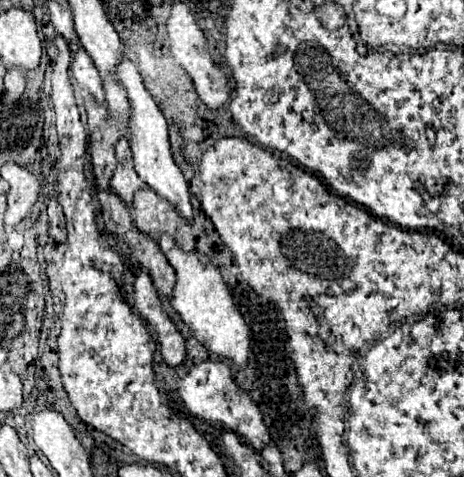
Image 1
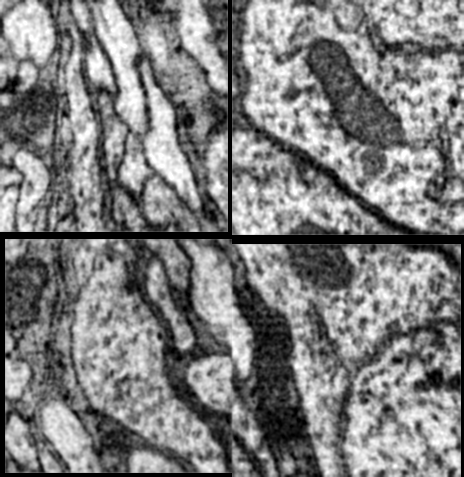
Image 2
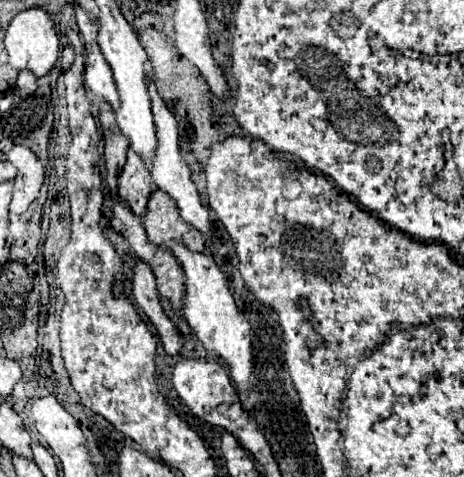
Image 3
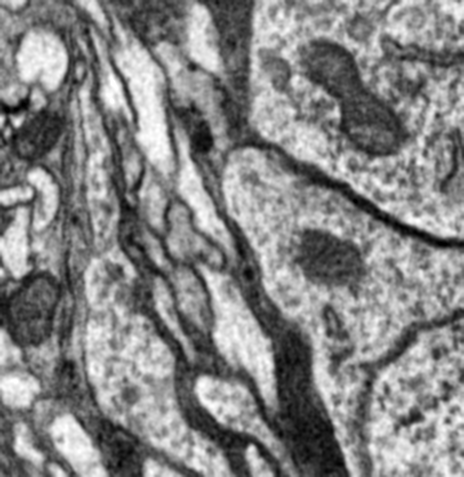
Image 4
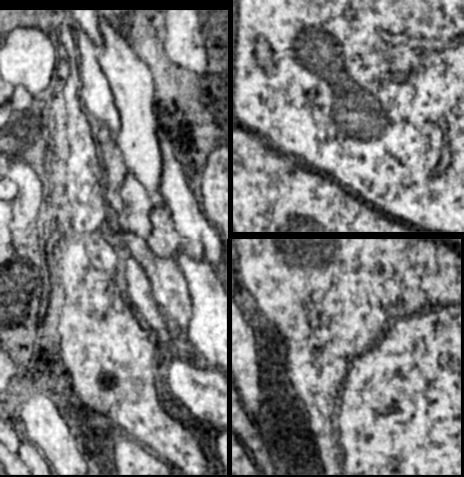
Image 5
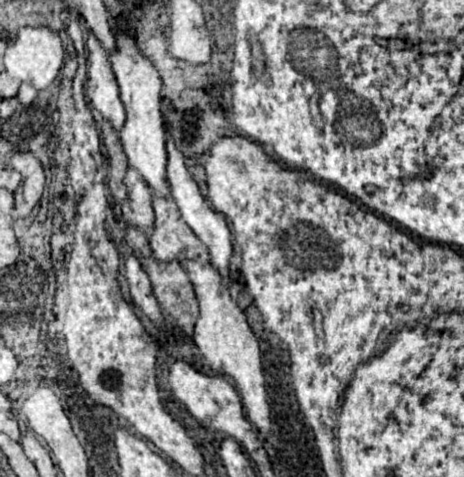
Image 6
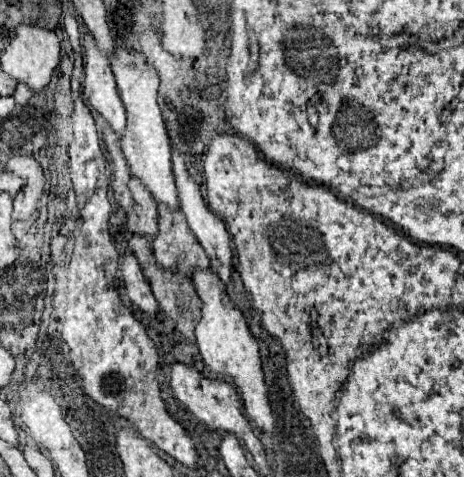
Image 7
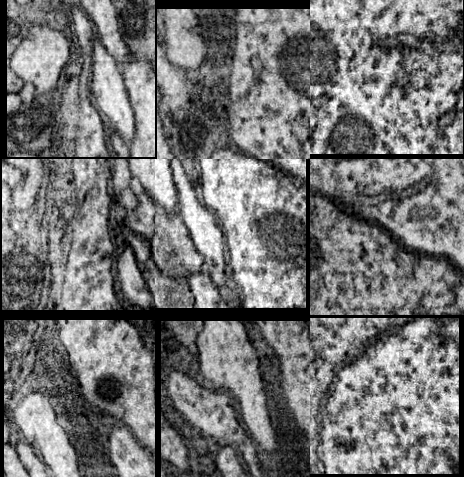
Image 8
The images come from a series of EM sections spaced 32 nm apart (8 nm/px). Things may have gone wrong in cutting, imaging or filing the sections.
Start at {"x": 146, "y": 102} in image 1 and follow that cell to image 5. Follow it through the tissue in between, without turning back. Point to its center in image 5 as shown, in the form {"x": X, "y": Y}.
{"x": 175, "y": 190}

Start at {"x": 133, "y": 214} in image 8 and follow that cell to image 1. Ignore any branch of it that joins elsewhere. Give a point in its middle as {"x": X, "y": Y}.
{"x": 125, "y": 182}

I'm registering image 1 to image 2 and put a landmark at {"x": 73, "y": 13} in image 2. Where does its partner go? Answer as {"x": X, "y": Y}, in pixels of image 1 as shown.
{"x": 58, "y": 25}

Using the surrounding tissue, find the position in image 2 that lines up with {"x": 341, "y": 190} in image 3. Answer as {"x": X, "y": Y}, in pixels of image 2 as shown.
{"x": 344, "y": 188}

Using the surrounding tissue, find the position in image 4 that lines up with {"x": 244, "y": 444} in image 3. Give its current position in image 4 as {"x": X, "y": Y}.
{"x": 267, "y": 450}

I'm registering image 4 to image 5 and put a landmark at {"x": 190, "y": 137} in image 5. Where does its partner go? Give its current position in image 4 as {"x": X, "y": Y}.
{"x": 206, "y": 137}

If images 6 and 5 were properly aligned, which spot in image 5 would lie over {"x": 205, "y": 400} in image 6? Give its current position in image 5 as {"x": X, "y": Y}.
{"x": 201, "y": 397}

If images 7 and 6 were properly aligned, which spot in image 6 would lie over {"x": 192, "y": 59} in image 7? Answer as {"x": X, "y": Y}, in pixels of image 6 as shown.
{"x": 194, "y": 64}

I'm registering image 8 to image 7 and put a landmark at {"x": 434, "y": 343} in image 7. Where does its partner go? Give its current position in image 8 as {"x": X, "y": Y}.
{"x": 422, "y": 351}

